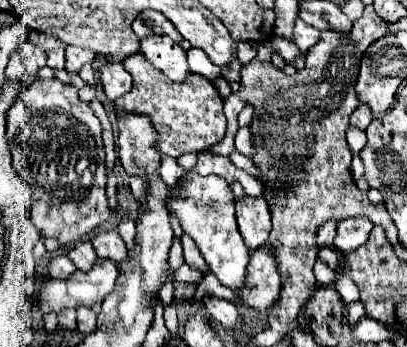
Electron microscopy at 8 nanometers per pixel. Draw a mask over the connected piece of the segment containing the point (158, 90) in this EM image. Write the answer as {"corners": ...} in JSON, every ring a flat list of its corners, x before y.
{"corners":[[139,51,123,60,125,69,132,75,132,90,116,100,118,112,140,112,152,118,160,132,160,152,172,158,180,158,192,152,204,152,218,144,226,134,226,116,222,112,222,98,210,80,190,74,184,84,168,80,156,70]]}

